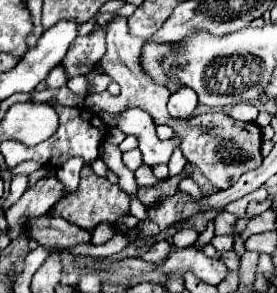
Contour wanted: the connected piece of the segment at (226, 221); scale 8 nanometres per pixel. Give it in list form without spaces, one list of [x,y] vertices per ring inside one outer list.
[[[219,212],[215,218],[213,218],[213,224],[215,224],[215,234],[231,234],[233,230],[233,224],[237,222],[237,218],[233,214],[227,214],[227,212]]]

